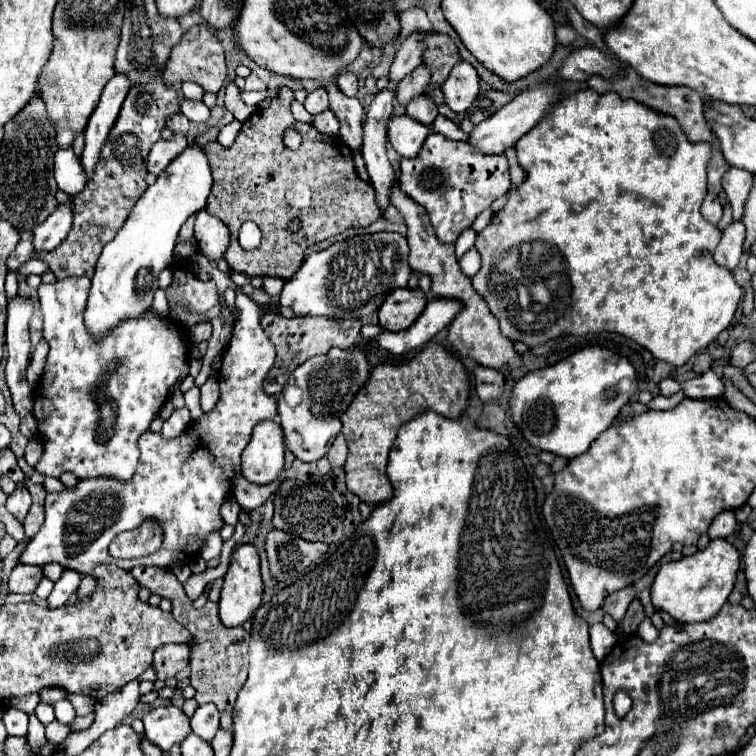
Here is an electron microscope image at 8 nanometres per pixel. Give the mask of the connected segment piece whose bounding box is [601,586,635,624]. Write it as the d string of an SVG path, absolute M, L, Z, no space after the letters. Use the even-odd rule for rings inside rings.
M627 586L625 590L617 590L617 594L609 594L609 598L605 598L605 602L603 602L601 608L603 608L607 614L611 614L617 624L621 624L625 612L627 612L627 606L631 604L633 598L635 598L633 586Z

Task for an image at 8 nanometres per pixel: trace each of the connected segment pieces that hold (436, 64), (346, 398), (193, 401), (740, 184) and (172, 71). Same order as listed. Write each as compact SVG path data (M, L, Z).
M425 32L423 34L423 64L431 70L431 88L439 88L441 82L449 76L451 68L461 60L455 42L441 32Z
M331 348L323 356L313 356L305 364L301 364L291 376L289 384L295 384L303 392L303 400L297 406L289 406L279 396L279 422L285 436L285 446L295 454L295 458L303 462L317 462L323 458L333 442L333 438L341 430L341 414L351 404L353 396L369 378L369 362L365 360L363 348Z
M193 386L189 392L185 392L185 406L191 410L191 418L199 418L203 412L199 408L199 388Z
M729 168L723 176L723 190L727 192L727 198L733 206L733 218L741 220L743 216L743 202L753 186L753 174L741 168Z
M207 24L191 26L183 34L181 42L171 52L171 58L169 58L167 66L165 66L163 78L165 78L165 86L181 86L183 82L195 82L205 92L217 94L221 90L221 86L225 84L225 78L227 78L225 54L223 54L221 42L215 38L215 32Z

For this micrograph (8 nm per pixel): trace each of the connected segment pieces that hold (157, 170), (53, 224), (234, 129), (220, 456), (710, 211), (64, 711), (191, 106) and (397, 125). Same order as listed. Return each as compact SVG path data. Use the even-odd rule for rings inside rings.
M173 134L171 140L159 140L153 144L147 160L147 170L155 176L159 176L171 162L181 154L181 150L187 148L187 138L183 134Z
M69 196L69 202L59 204L53 214L33 230L37 252L49 252L65 240L73 226L73 198L77 196Z
M233 120L231 124L223 126L223 130L219 132L219 138L217 138L217 142L219 142L223 148L229 148L229 146L233 144L233 140L235 140L235 136L237 136L239 128L241 128L241 122L239 122L239 120Z
M237 292L237 310L239 318L233 326L233 336L225 348L223 362L217 374L219 384L219 400L211 412L205 412L199 420L191 422L191 426L181 432L177 438L161 438L159 432L147 430L137 440L139 446L139 464L129 482L113 482L113 478L83 478L73 488L63 488L61 492L51 492L45 498L45 524L37 532L35 538L29 540L27 548L23 550L19 562L23 564L37 564L45 566L49 562L57 562L63 568L71 568L81 572L83 576L93 574L93 570L101 564L115 564L123 570L131 570L133 566L155 566L155 568L171 568L171 566L191 566L195 558L199 556L201 548L205 546L207 538L213 532L221 532L223 518L221 518L221 506L223 500L231 494L231 488L241 476L241 452L245 450L253 428L263 420L277 420L277 396L265 394L263 380L267 372L273 366L275 360L275 348L267 334L261 330L261 318L269 312L281 314L277 310L277 304L257 304L253 298L249 298L243 292ZM157 518L163 526L165 540L161 548L145 558L135 558L131 564L127 560L115 560L109 554L111 540L125 532L137 528L143 520Z
M709 192L709 194L705 196L703 206L701 206L701 214L703 214L703 216L705 216L713 226L719 224L721 216L723 216L723 206L721 206L717 194L711 194L711 192Z
M59 700L53 704L55 706L55 718L63 724L69 724L75 718L75 708L71 706L69 700Z
M183 100L181 104L181 112L191 120L191 122L197 122L197 124L207 124L209 122L209 108L203 104L203 102L191 102L191 100Z
M395 116L387 124L387 132L389 132L389 142L397 150L397 154L403 158L413 158L425 144L429 126L415 122L413 118L407 116Z

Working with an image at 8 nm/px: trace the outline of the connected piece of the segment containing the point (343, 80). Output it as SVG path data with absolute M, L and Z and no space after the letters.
M343 72L343 74L339 74L339 78L337 78L337 86L341 88L341 92L345 94L345 96L355 96L357 94L357 76L353 74L353 72Z

